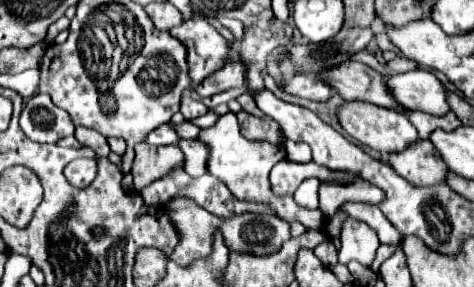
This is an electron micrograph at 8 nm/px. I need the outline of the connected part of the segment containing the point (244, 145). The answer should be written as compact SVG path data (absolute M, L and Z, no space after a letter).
M226 113L218 119L218 123L210 129L202 129L200 141L210 145L210 159L208 159L208 171L216 177L220 177L228 189L242 201L254 201L254 203L264 203L268 205L274 213L278 213L280 219L288 223L302 223L308 229L316 229L324 223L324 213L320 209L306 209L300 207L294 201L294 195L274 195L270 189L270 171L272 167L286 157L284 147L266 143L266 141L256 141L256 139L246 139L240 133L240 123L234 113Z

